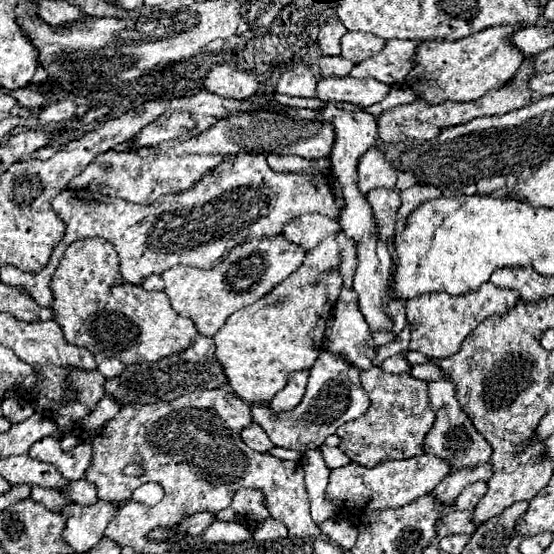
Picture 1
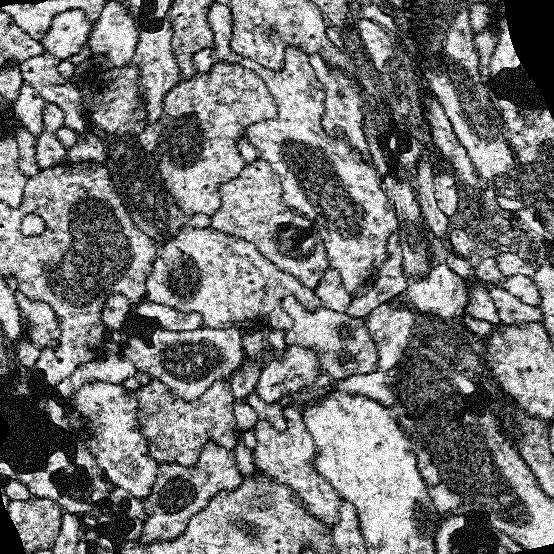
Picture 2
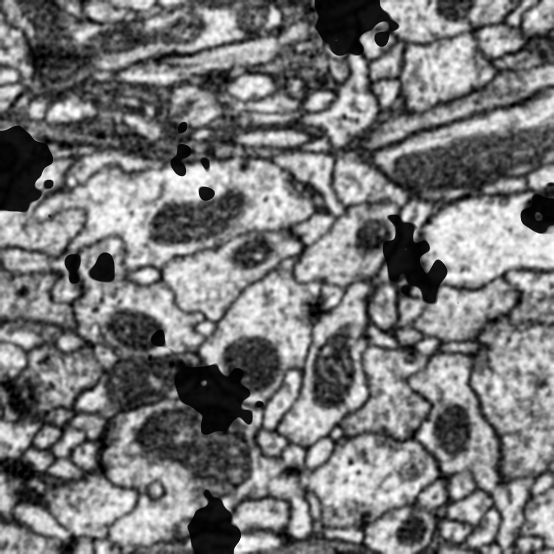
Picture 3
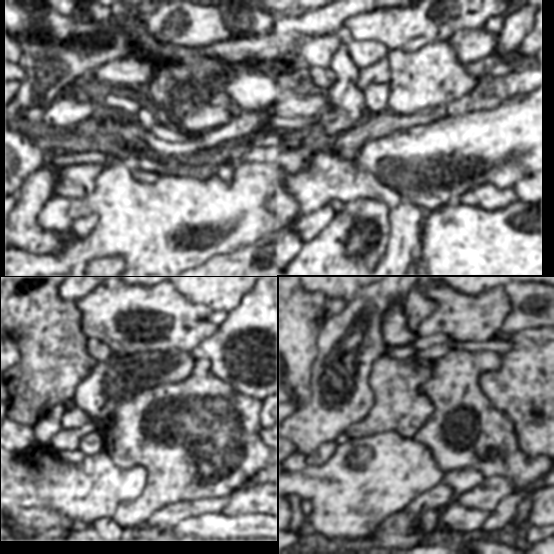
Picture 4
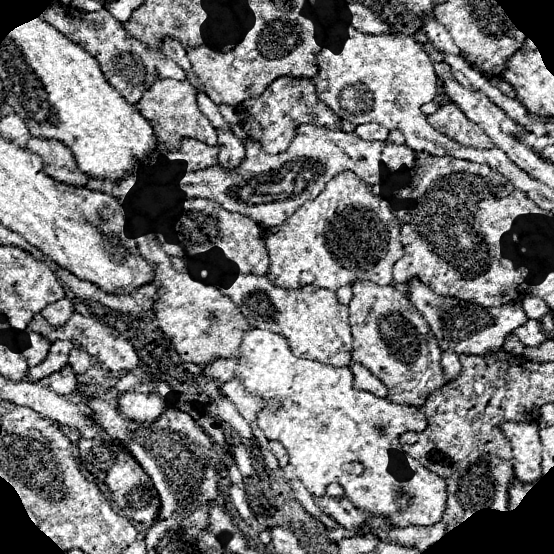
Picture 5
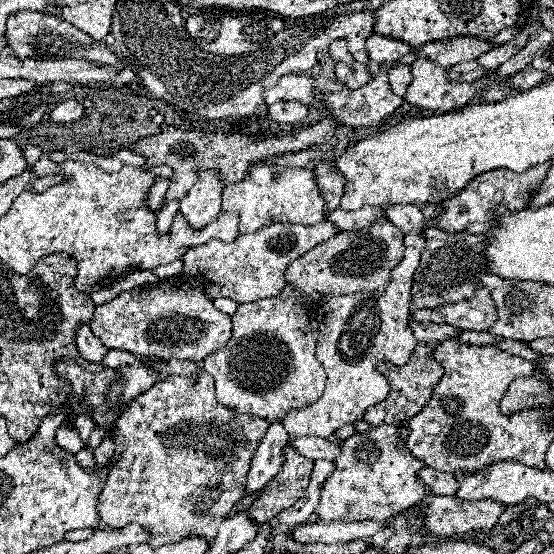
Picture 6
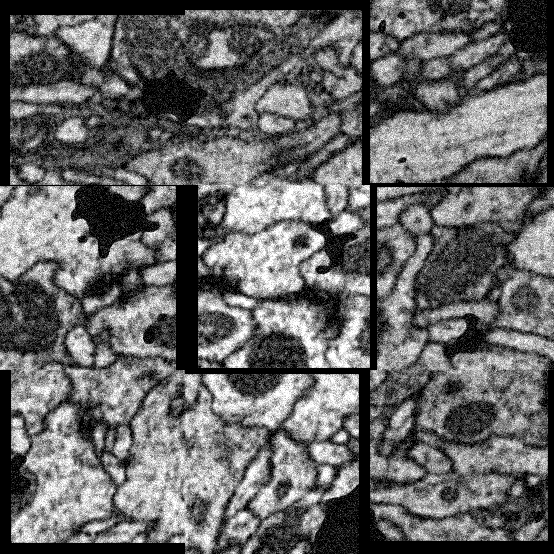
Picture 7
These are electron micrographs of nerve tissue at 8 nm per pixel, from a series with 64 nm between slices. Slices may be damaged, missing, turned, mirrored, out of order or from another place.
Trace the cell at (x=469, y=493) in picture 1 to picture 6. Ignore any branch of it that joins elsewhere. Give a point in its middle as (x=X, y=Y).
(x=444, y=484)

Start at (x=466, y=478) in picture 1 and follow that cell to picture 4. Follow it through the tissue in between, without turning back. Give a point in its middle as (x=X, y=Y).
(x=439, y=495)

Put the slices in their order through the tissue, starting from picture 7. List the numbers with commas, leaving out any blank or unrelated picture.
7, 6, 5, 4, 3, 2, 1

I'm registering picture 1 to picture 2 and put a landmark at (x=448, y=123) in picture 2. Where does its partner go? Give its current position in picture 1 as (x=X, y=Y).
(x=172, y=61)

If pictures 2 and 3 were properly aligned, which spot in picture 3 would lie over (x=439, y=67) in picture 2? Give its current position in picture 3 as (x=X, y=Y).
(x=106, y=56)

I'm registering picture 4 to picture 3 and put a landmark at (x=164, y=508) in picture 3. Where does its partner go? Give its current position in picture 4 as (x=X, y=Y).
(x=163, y=491)

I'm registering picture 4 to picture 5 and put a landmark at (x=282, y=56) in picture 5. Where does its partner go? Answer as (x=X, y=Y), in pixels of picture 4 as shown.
(x=447, y=422)

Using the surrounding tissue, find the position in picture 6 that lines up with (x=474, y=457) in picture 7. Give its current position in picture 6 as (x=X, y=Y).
(x=475, y=476)

